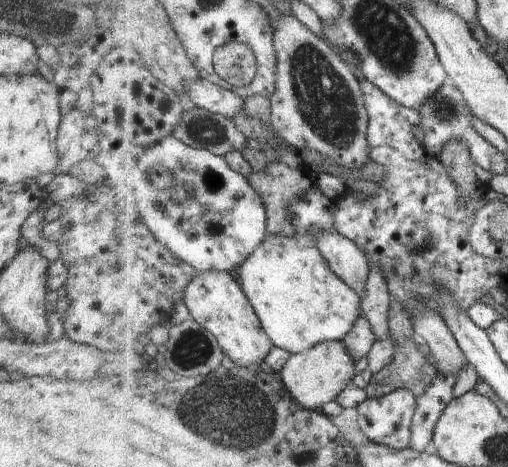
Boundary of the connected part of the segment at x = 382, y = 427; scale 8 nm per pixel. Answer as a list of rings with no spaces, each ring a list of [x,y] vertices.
[[[406,388],[389,392],[381,398],[368,398],[366,403],[361,403],[360,407],[357,407],[360,413],[360,427],[368,439],[374,443],[387,445],[398,451],[412,448],[412,424],[418,403],[416,395]]]

